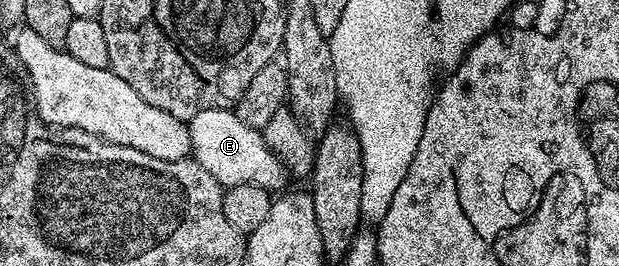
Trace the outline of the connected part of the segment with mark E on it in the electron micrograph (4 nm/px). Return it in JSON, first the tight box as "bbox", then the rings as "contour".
{"bbox":[188,108,288,192],"contour":[[[211,108],[199,111],[188,123],[191,155],[204,170],[214,175],[221,187],[258,184],[271,192],[281,191],[288,179],[288,172],[279,158],[266,146],[263,133],[246,126],[235,111]]]}

